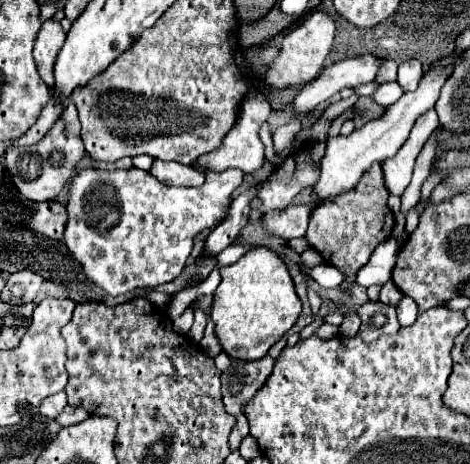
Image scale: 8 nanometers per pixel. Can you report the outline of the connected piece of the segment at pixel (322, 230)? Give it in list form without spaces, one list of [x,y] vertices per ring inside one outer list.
[[[375,163],[353,191],[339,195],[331,203],[321,203],[321,207],[311,213],[311,223],[305,239],[329,265],[337,267],[345,275],[343,283],[339,285],[339,291],[343,295],[351,295],[357,271],[367,263],[373,249],[393,233],[395,215],[387,205],[387,197],[389,191],[383,181],[383,169]]]

